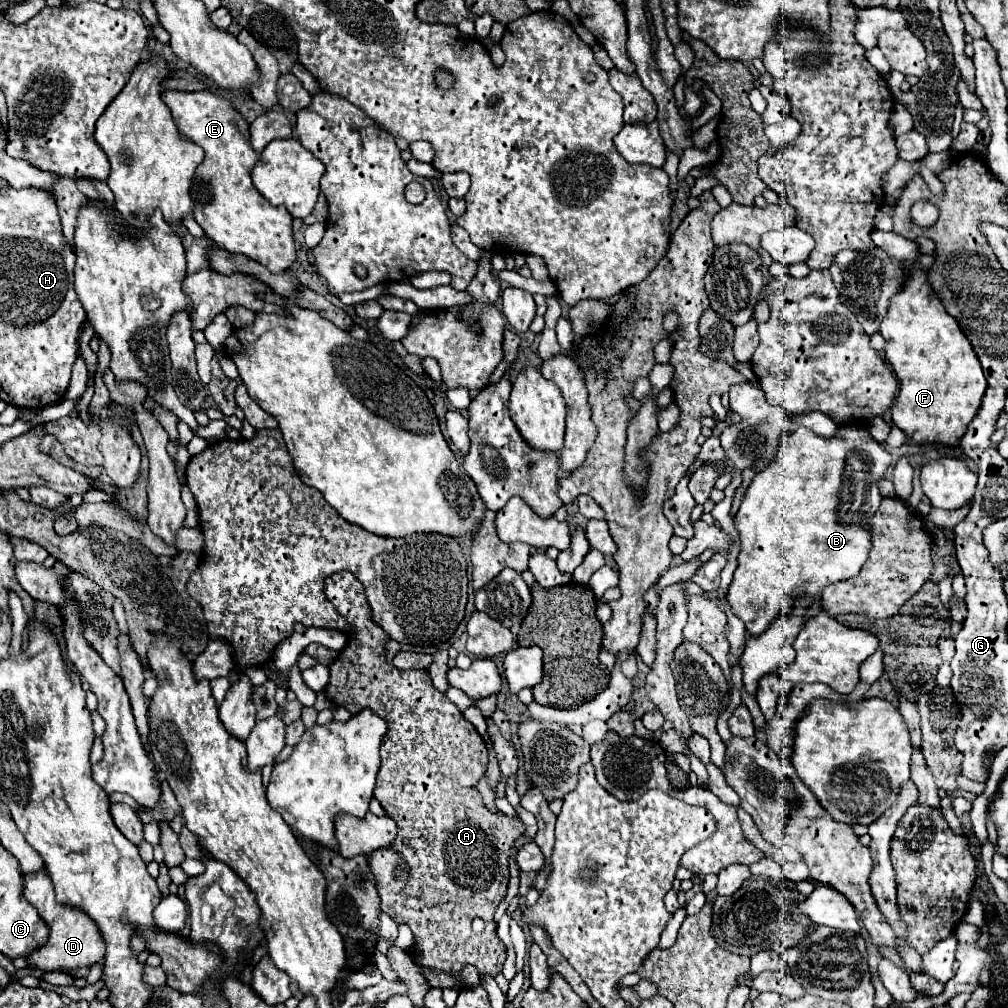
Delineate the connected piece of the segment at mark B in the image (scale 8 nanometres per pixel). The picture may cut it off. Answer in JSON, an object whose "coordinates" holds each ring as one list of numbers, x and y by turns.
{"coordinates":[[796,427,788,443,780,449,776,463,756,473,734,515,734,527,740,535,740,555,738,569,728,587,732,613,744,621,750,637,762,635,790,609,796,597,810,597,812,603,820,603,822,589,836,581,858,577,872,549,870,519,882,501,878,479,884,477,890,461,888,451,864,427,840,427,834,439,824,439,806,427]]}

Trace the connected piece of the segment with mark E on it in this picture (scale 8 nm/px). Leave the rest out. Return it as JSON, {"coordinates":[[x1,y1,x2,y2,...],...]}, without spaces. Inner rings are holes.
{"coordinates":[[164,91,162,101,172,111,180,135,204,149,204,161,196,169,200,181,198,193,194,195,194,219,206,237,228,253,248,255,272,273,290,269,296,259,292,217,284,207,272,207,250,179,258,153,250,145,248,123,242,115,224,97,212,91]]}

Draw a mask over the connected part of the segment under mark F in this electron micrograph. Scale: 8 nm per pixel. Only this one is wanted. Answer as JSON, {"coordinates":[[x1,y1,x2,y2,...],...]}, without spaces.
{"coordinates":[[874,231,872,241,882,247,894,261,902,265,906,271,906,279,900,287,900,291,890,299,888,313,880,323,880,335,886,339,886,361,892,365,896,379,900,383,900,391,896,397,896,403,892,403,890,413,892,421,916,443,944,443,944,445,956,445,960,437,964,435,968,423,974,419,982,395,986,391,986,379,980,367,980,361,974,353,972,343,960,329,958,321,944,309,942,299,936,295,936,291,928,283,928,273,920,269,918,255,920,249,916,241,904,239,902,235,894,231]]}

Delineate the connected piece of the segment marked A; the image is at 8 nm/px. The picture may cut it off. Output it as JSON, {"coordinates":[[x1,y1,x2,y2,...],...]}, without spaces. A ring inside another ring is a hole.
{"coordinates":[[344,571,332,575,324,589,330,603,354,629,348,633,348,643,336,661,328,665,330,679,324,693,334,707,344,707,352,715,370,709,388,725,380,749,382,767,378,771,374,797,380,801,386,815,398,823,398,837,386,851,374,851,368,857,380,891,380,909,396,923,406,923,412,929,416,943,410,953,416,955,416,963,436,971,454,973,456,977,460,969,470,963,478,967,480,975,496,975,502,971,506,949,496,937,494,911,506,895,510,845,524,833,524,825,520,819,496,815,484,807,482,797,476,791,476,781,486,773,488,751,474,725,432,685,426,671,400,671,386,661,386,643,390,637,374,623,362,583],[474,917,484,921,486,927,482,933,472,931]]}

